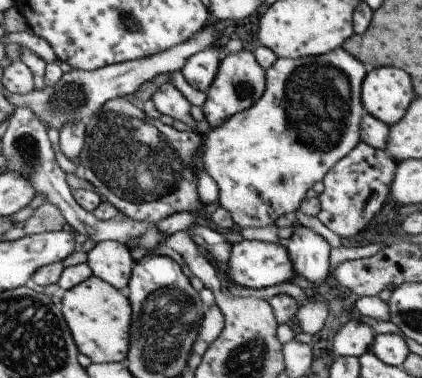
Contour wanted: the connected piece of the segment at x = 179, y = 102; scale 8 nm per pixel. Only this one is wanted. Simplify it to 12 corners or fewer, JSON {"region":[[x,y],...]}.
{"region":[[171,83],[151,96],[160,114],[180,120],[196,132],[190,103]]}

